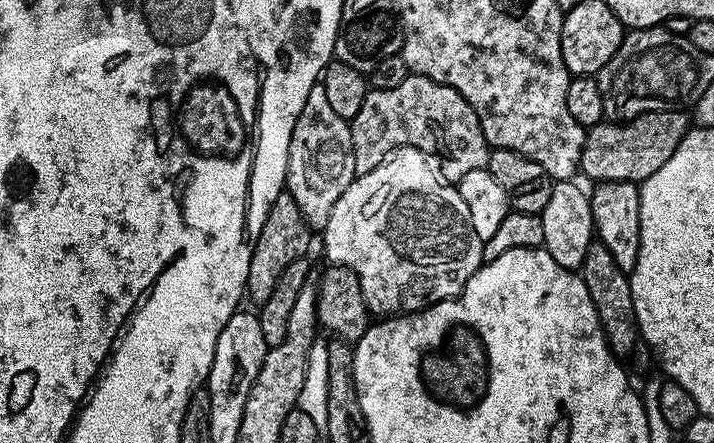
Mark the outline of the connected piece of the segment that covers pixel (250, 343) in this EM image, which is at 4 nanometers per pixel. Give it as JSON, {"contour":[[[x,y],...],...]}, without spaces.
{"contour":[[[238,310],[234,313],[230,322],[222,326],[222,334],[218,334],[214,362],[210,366],[210,374],[206,381],[206,395],[213,418],[221,416],[224,420],[235,421],[239,417],[254,386],[254,378],[258,378],[258,370],[262,370],[262,362],[269,350],[266,338],[262,338],[259,315],[255,311],[244,311]]]}

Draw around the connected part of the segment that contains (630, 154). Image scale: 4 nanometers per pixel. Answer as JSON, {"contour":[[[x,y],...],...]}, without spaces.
{"contour":[[[687,111],[647,112],[623,122],[601,122],[587,129],[584,149],[580,155],[579,171],[585,172],[592,182],[605,180],[631,180],[643,182],[662,166],[666,158],[678,150],[682,138],[690,131],[690,116]]]}

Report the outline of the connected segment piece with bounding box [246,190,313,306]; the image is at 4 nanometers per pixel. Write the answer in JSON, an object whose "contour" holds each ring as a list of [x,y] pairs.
{"contour":[[[286,190],[274,198],[270,210],[266,214],[266,222],[262,226],[262,234],[258,234],[256,245],[250,258],[250,274],[248,275],[247,299],[253,300],[256,306],[264,304],[270,294],[274,294],[274,286],[278,286],[278,278],[282,278],[282,270],[290,266],[298,257],[309,250],[313,233],[310,231],[302,210],[298,210],[298,202]]]}

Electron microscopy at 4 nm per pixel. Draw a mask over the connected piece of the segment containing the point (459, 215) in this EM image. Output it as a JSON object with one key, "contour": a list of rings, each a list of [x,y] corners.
{"contour":[[[397,148],[374,170],[357,176],[346,190],[342,190],[342,198],[334,202],[334,210],[330,210],[330,218],[322,230],[327,263],[349,268],[354,273],[369,313],[376,315],[377,312],[380,318],[417,311],[416,284],[422,283],[424,276],[444,280],[451,274],[455,260],[463,256],[472,260],[482,248],[478,234],[472,229],[470,210],[466,210],[466,202],[462,202],[459,187],[441,179],[433,161],[431,164],[428,160],[431,159],[419,148]]]}

